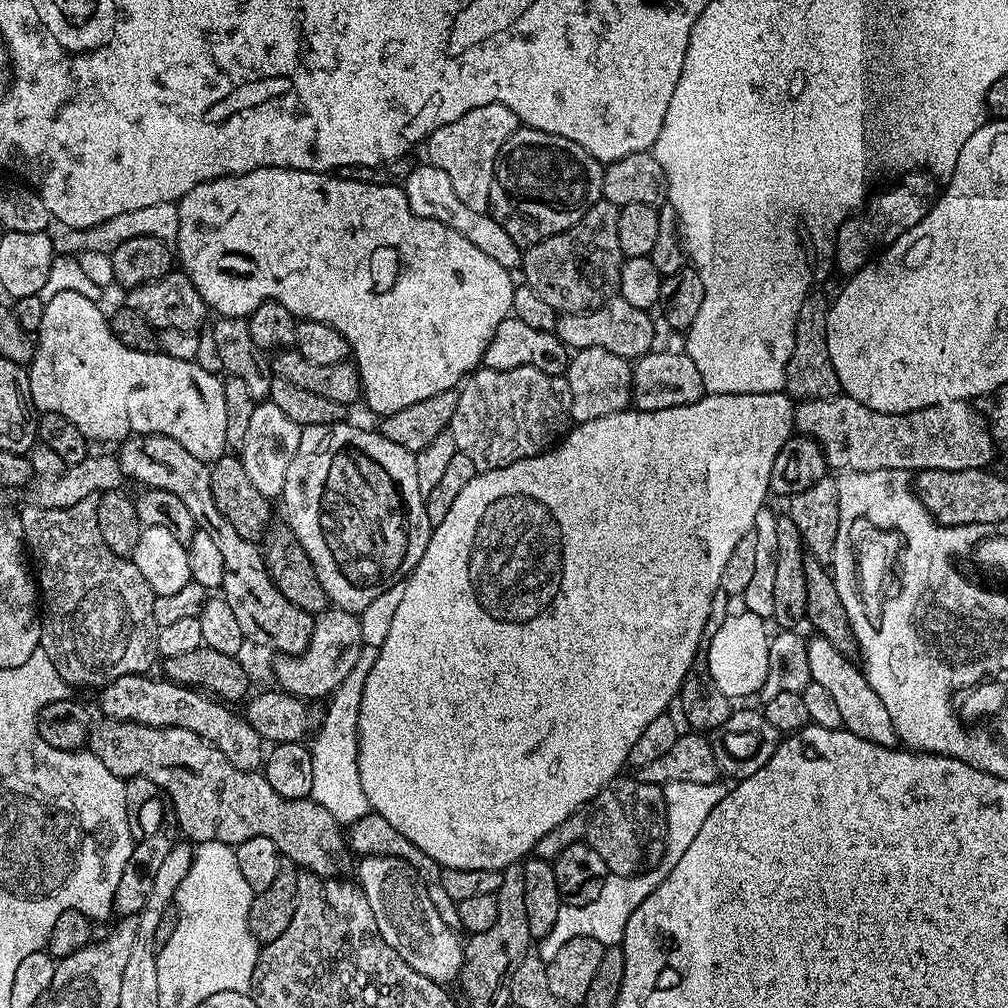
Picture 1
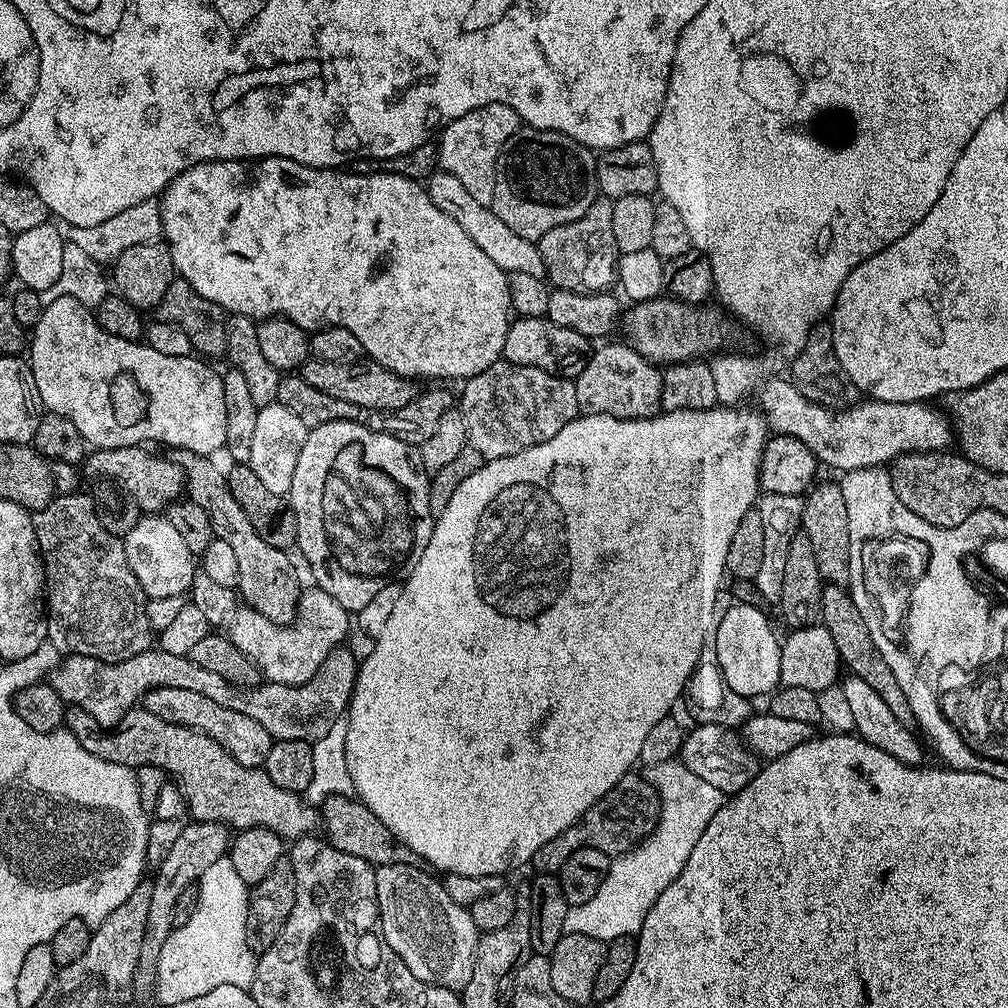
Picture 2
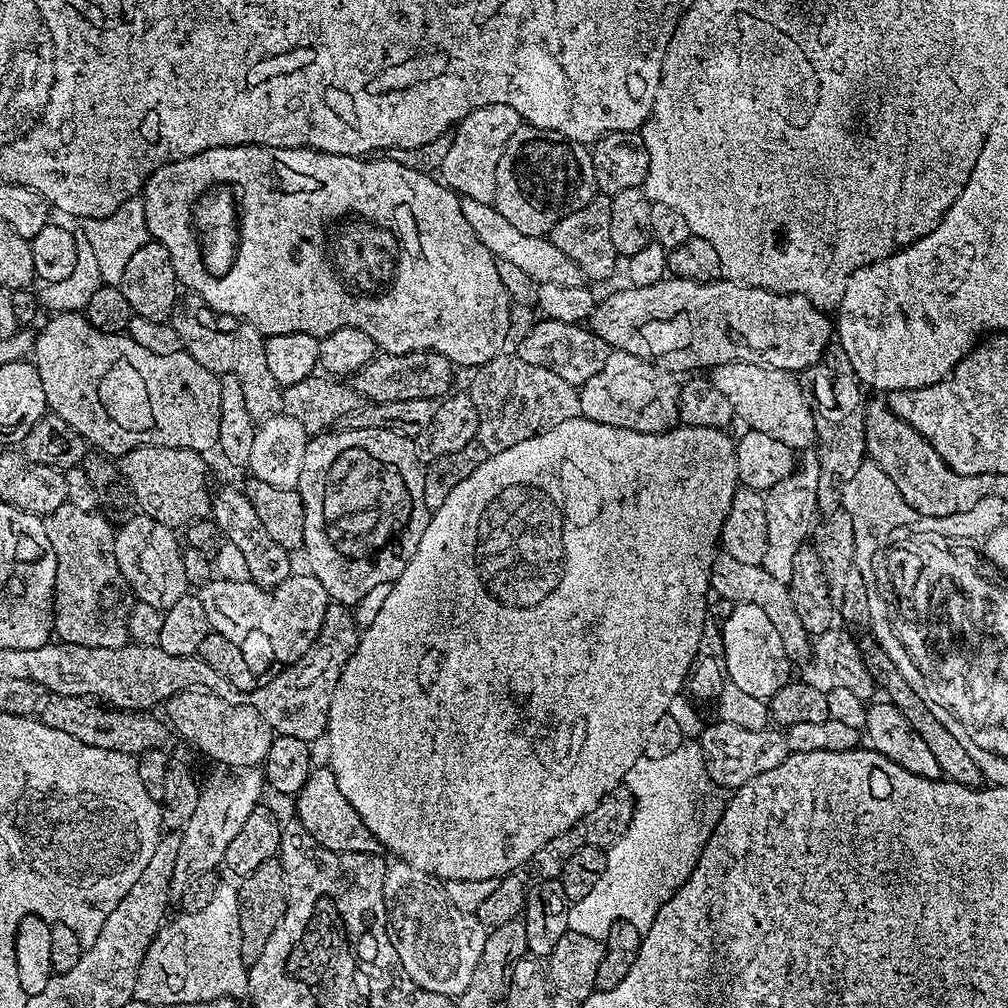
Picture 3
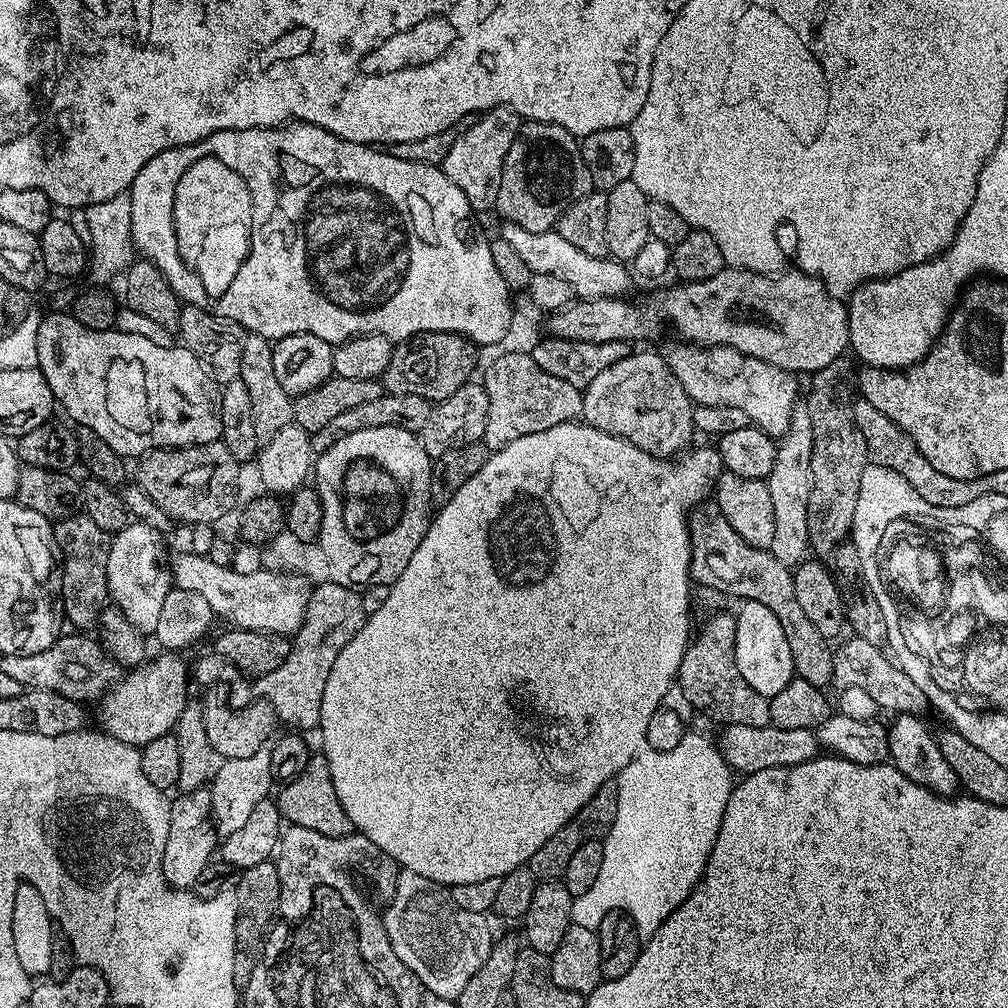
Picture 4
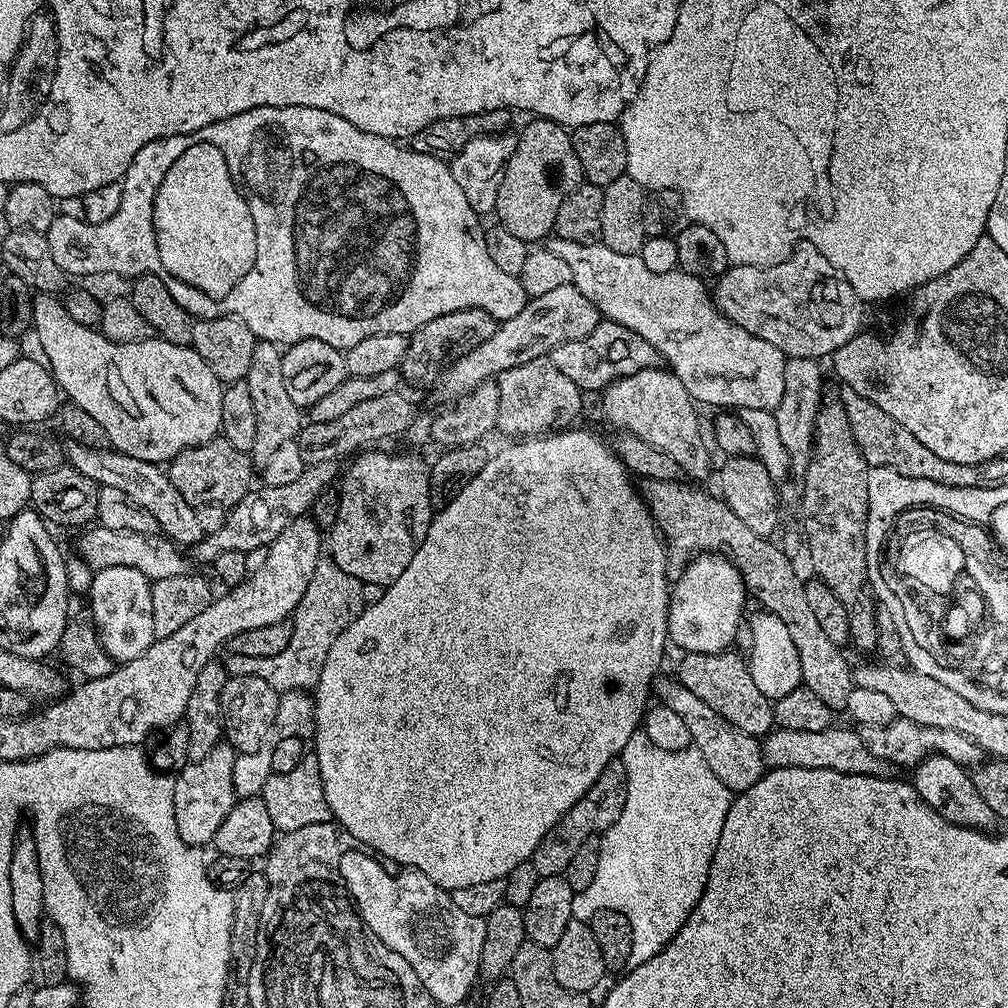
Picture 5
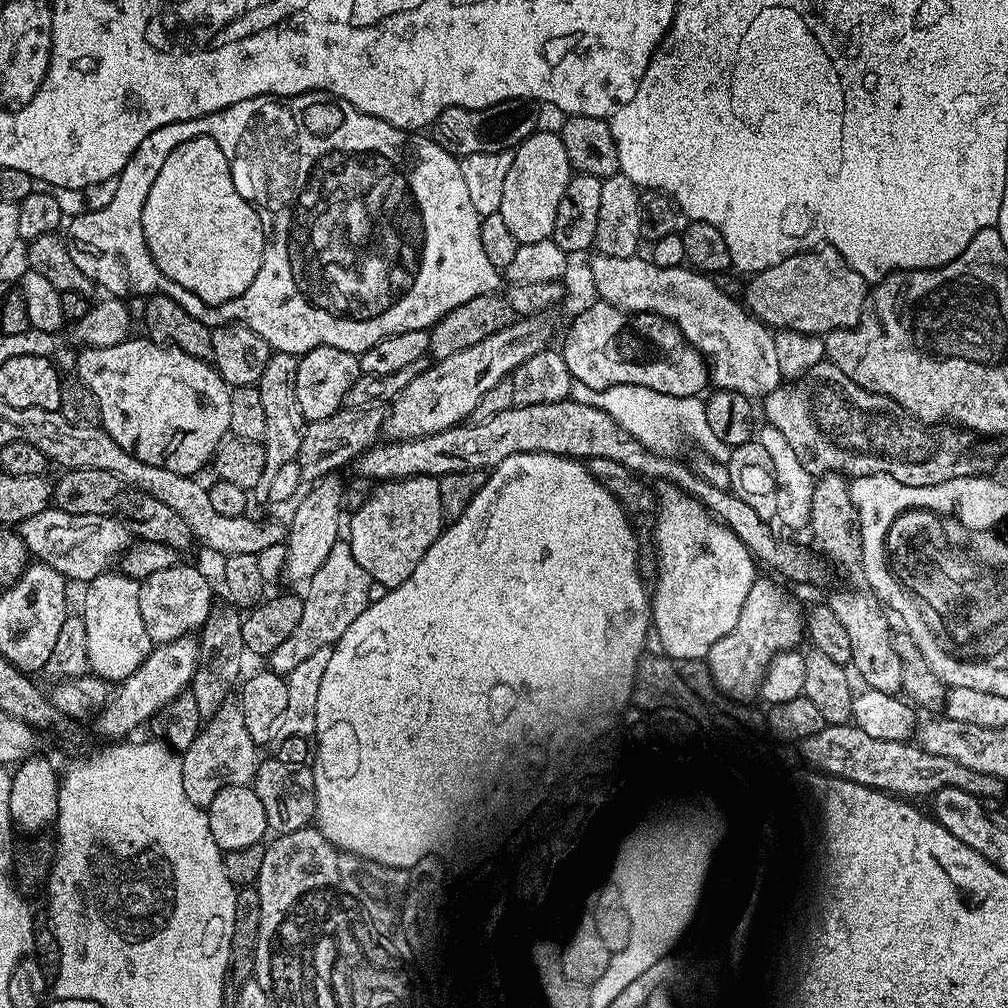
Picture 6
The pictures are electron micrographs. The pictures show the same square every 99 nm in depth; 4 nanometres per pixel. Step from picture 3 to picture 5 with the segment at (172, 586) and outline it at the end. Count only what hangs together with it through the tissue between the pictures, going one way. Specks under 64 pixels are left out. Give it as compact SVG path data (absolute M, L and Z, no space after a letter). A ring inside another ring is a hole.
M130 566L99 569L92 578L90 611L106 654L117 662L138 658L157 639L152 617L152 586L142 570Z

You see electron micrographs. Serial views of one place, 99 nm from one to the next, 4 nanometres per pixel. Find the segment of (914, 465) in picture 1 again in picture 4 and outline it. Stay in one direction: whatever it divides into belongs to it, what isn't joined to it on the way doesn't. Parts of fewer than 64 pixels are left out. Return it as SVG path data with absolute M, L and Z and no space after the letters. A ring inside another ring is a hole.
M680 342L677 348L666 352L666 359L674 378L682 382L682 390L686 390L693 405L734 406L742 410L755 427L773 438L783 436L786 426L790 426L790 414L798 403L797 377L793 373L721 344L701 346Z

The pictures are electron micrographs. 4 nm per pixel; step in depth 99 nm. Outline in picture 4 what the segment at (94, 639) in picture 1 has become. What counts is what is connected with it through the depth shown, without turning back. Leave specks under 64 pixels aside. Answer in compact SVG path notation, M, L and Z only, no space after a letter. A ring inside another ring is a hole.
M69 514L57 519L54 531L56 545L60 548L60 607L63 619L76 627L73 629L88 630L95 620L97 623L102 609L109 603L106 582L109 533L83 514Z

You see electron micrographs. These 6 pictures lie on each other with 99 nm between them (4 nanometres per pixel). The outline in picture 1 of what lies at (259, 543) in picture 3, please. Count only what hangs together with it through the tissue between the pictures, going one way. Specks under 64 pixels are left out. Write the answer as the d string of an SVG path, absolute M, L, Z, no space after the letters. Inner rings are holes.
M159 434L129 436L119 445L118 459L125 477L134 479L144 488L161 488L178 494L178 499L194 514L199 531L210 534L222 550L224 563L224 601L234 610L238 626L242 626L245 637L256 644L273 648L273 653L285 656L299 656L308 649L312 637L313 617L298 606L294 606L282 594L270 578L264 564L263 551L253 541L242 538L222 518L218 506L214 506L214 494L210 494L210 467L205 461L194 458L186 446Z

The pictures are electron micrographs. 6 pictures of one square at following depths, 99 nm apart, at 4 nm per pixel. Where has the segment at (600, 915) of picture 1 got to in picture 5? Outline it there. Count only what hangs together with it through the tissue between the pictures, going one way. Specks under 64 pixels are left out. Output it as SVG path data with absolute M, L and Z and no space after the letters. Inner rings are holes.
M642 730L630 734L630 742L626 742L622 753L622 763L628 779L626 806L622 806L622 814L618 814L618 822L614 822L614 826L610 826L600 836L598 871L594 874L594 882L590 882L590 886L586 886L586 890L575 893L572 919L591 922L594 914L598 914L598 910L618 910L621 912L627 918L632 931L632 945L630 946L630 958L627 967L633 969L642 966L642 962L650 962L650 958L654 958L654 954L658 954L675 938L680 927L690 918L698 898L702 898L702 890L706 886L706 878L710 870L710 862L714 858L714 850L718 846L718 838L722 838L722 822L726 822L726 814L730 810L734 794L729 788L722 786L722 782L718 782L714 770L710 770L710 766L706 766L706 758L702 758L702 754L697 748L689 746L686 750L678 750L677 752L662 750L660 747L654 746L654 742L650 742L650 738Z

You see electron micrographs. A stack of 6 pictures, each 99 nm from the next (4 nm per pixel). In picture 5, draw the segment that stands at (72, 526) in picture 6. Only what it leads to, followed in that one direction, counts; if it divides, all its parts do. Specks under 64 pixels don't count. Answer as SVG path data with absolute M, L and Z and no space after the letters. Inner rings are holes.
M92 526L81 531L79 536L78 555L94 570L110 566L130 566L142 570L142 574L150 582L162 578L189 575L190 561L187 555L163 534L143 536L137 532Z

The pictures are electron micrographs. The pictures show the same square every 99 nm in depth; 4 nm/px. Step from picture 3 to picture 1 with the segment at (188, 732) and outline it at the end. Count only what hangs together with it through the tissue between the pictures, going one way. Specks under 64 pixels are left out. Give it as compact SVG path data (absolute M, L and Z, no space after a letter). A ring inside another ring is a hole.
M152 674L139 676L123 676L111 680L99 689L100 708L110 720L125 720L142 726L158 726L159 728L181 728L194 730L206 742L210 742L238 770L247 772L257 771L266 759L266 744L260 735L250 726L250 722L243 715L231 712L227 703L205 694L203 691L190 688L182 684L175 684L173 680L159 678L155 680Z

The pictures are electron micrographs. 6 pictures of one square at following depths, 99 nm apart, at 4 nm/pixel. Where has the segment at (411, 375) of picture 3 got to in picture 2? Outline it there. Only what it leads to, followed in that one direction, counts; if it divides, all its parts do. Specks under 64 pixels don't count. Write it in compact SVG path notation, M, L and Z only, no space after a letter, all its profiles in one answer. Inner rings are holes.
M309 358L300 365L298 375L314 390L322 390L322 394L331 394L334 398L342 398L342 402L354 402L361 410L368 412L393 412L406 406L418 394L411 379L394 374L370 359L361 358L354 362L326 362Z

